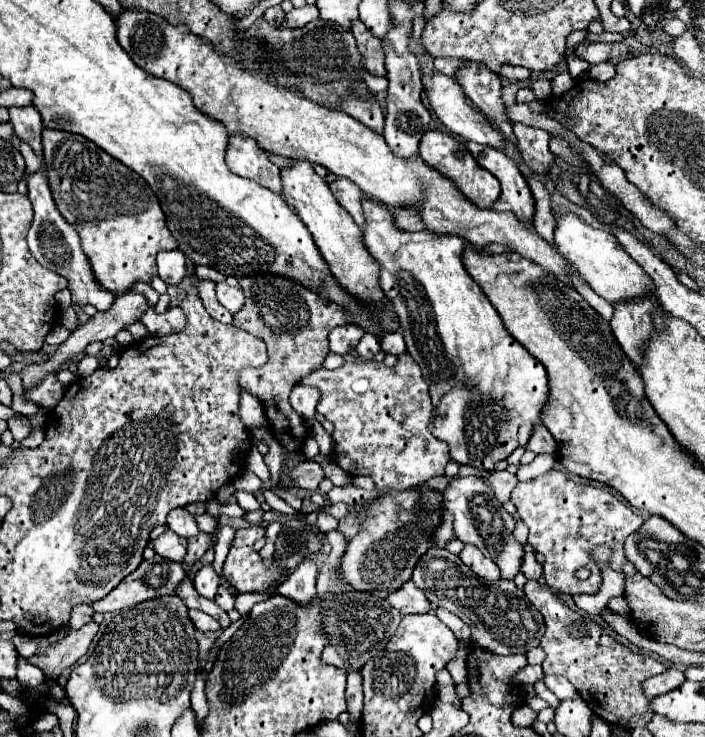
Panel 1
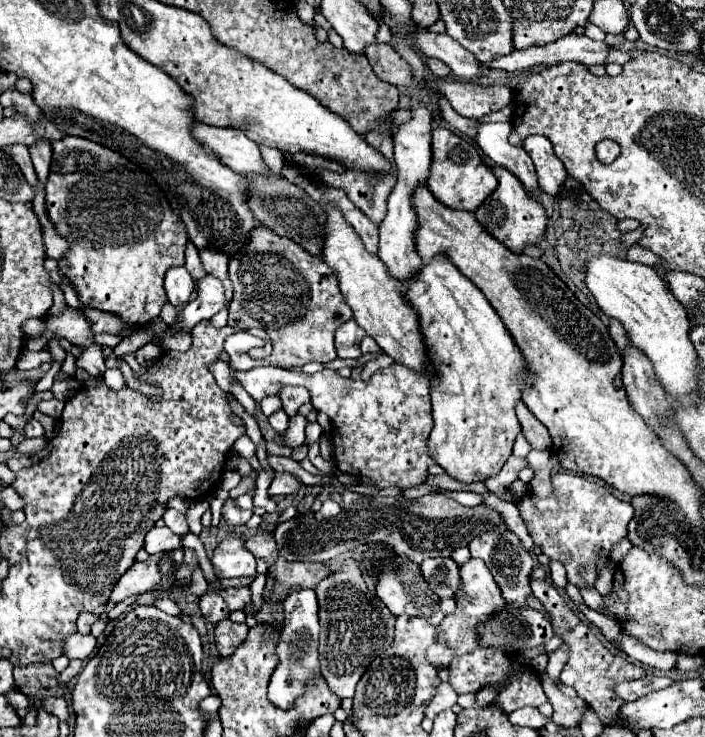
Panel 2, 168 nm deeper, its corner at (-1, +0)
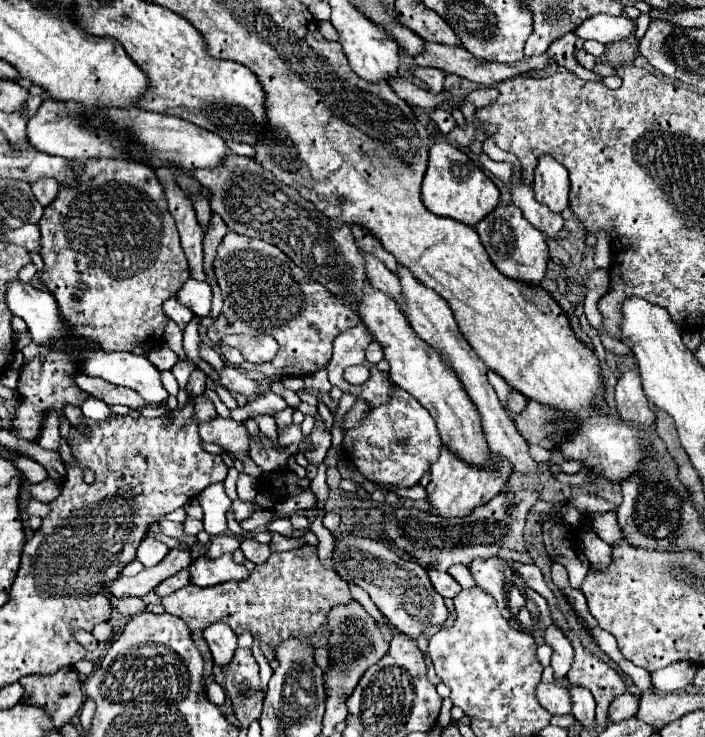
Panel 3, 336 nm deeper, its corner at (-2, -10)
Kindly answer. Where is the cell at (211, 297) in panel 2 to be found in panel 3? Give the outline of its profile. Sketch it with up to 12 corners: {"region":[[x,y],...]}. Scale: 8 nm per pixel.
{"region":[[188,280],[178,300],[206,318],[212,308],[208,282]]}

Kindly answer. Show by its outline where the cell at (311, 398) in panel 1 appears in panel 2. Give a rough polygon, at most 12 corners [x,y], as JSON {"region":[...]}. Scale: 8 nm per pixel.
{"region":[[285,386],[279,394],[287,416],[309,402],[309,390]]}

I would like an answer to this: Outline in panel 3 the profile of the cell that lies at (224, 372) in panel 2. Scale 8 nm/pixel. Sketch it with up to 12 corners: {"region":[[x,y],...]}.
{"region":[[194,370],[189,377],[186,390],[202,392],[206,384],[206,374]]}

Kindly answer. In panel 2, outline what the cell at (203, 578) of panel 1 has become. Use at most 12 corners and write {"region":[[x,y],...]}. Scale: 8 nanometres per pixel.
{"region":[[209,588],[201,602],[201,614],[217,626],[229,618],[229,608],[215,588]]}

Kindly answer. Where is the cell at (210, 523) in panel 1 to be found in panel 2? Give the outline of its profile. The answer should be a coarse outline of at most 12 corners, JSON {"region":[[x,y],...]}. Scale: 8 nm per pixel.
{"region":[[193,500],[187,510],[189,530],[201,534],[201,516],[209,502]]}

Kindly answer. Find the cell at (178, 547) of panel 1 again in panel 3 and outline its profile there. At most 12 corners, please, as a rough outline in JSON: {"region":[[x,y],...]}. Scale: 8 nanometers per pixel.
{"region":[[146,536],[138,546],[138,560],[156,566],[168,554],[168,546]]}

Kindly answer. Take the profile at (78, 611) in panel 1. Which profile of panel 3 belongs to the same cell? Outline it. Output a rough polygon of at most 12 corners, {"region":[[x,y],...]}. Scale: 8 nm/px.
{"region":[[76,630],[74,638],[88,652],[96,650],[96,638],[86,630]]}

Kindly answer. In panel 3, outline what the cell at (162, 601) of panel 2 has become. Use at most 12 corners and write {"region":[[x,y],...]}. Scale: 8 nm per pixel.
{"region":[[142,598],[114,600],[112,606],[124,614],[134,616],[148,610]]}

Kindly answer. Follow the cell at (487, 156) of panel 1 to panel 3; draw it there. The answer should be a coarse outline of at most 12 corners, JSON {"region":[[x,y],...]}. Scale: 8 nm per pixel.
{"region":[[496,206],[476,224],[504,276],[540,284],[546,236],[520,208]]}

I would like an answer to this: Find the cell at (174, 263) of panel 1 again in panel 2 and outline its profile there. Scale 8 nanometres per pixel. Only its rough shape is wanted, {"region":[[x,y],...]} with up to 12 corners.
{"region":[[171,268],[165,294],[173,306],[185,306],[195,292],[191,274]]}

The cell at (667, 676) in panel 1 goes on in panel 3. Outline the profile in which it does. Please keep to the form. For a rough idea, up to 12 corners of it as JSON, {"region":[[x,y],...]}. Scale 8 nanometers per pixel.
{"region":[[638,694],[616,696],[610,704],[610,720],[636,716]]}

